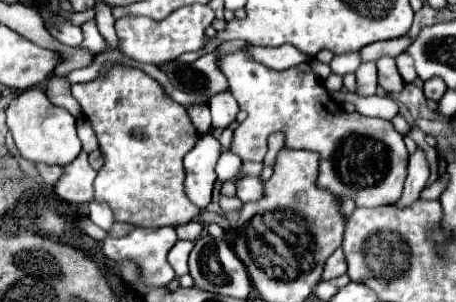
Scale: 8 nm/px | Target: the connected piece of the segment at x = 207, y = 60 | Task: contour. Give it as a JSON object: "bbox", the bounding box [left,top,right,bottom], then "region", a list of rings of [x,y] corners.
{"bbox":[158,42,248,98],"region":[[[226,42],[224,46],[220,46],[216,52],[206,54],[202,58],[198,58],[192,64],[182,64],[178,60],[172,62],[164,62],[158,68],[168,76],[170,84],[178,90],[184,92],[192,92],[204,98],[214,96],[216,92],[222,92],[224,88],[228,88],[228,82],[224,80],[224,74],[220,72],[220,68],[216,68],[216,56],[218,52],[232,52],[240,46],[244,46],[248,42]]]}

